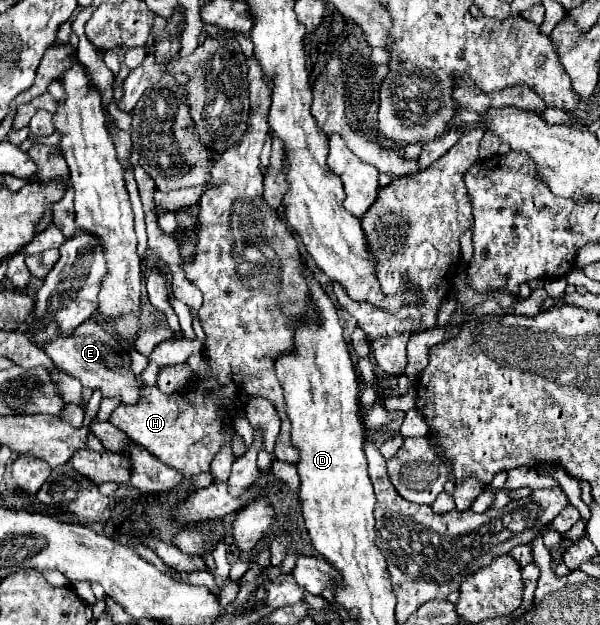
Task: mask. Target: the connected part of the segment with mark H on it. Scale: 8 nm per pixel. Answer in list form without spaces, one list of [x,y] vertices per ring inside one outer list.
[[[250,58],[246,64],[250,92],[248,130],[210,170],[218,186],[210,188],[200,200],[198,246],[192,262],[184,264],[186,278],[198,286],[204,296],[198,316],[206,334],[202,352],[208,374],[194,376],[184,390],[174,394],[164,394],[156,386],[144,386],[136,404],[120,404],[110,416],[110,422],[118,430],[136,444],[142,444],[164,464],[184,472],[186,478],[210,472],[210,464],[224,444],[232,446],[234,458],[246,454],[242,436],[226,434],[224,426],[232,422],[254,396],[268,398],[278,408],[282,420],[274,444],[274,458],[290,464],[300,460],[300,452],[292,448],[290,442],[290,420],[284,410],[274,362],[278,356],[292,354],[296,348],[288,320],[298,316],[302,322],[314,322],[316,308],[312,306],[310,288],[304,280],[306,266],[298,252],[298,244],[286,228],[286,222],[280,220],[276,210],[262,198],[262,174],[258,166],[270,130],[268,110],[272,86],[268,78],[264,78],[256,58]]]

